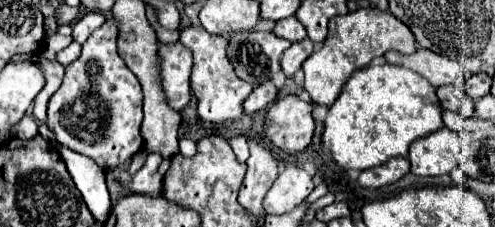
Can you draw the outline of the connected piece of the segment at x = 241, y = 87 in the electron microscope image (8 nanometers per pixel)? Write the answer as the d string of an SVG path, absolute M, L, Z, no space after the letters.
M188 26L180 30L180 42L192 50L194 56L194 66L192 66L192 76L190 76L190 86L196 96L196 110L198 118L204 122L214 122L214 124L224 124L224 122L234 122L244 116L244 100L252 92L252 84L240 80L234 72L232 62L228 62L226 48L228 48L228 38L226 36L212 36L208 34L202 26Z

